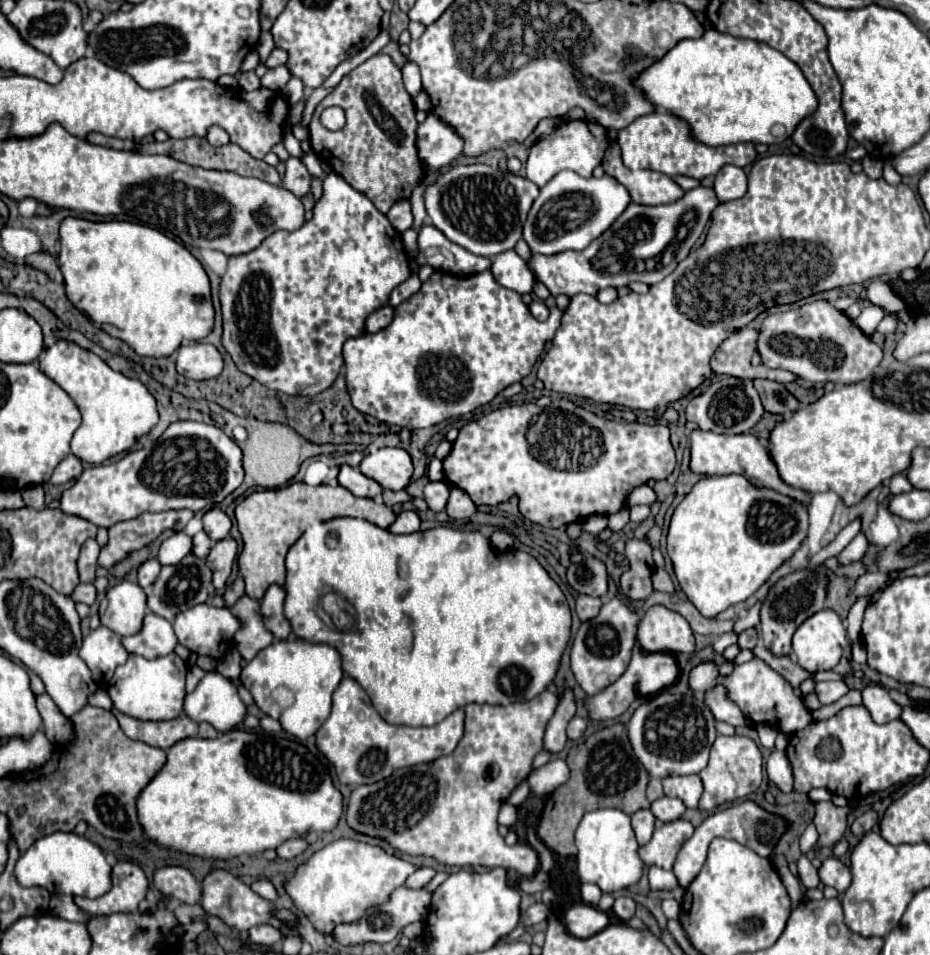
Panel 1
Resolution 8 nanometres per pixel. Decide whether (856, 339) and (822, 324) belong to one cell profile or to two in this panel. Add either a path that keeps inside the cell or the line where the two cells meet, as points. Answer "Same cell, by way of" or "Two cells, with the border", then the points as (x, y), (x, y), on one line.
Same cell, by way of (838, 328)

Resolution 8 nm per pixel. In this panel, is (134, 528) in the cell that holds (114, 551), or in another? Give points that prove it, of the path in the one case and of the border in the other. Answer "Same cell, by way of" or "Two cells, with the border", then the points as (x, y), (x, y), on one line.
Same cell, by way of (116, 536)

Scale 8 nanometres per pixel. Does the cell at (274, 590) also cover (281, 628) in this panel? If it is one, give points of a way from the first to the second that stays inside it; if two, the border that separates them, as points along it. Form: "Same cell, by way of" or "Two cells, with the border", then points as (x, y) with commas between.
Same cell, by way of (276, 612)

